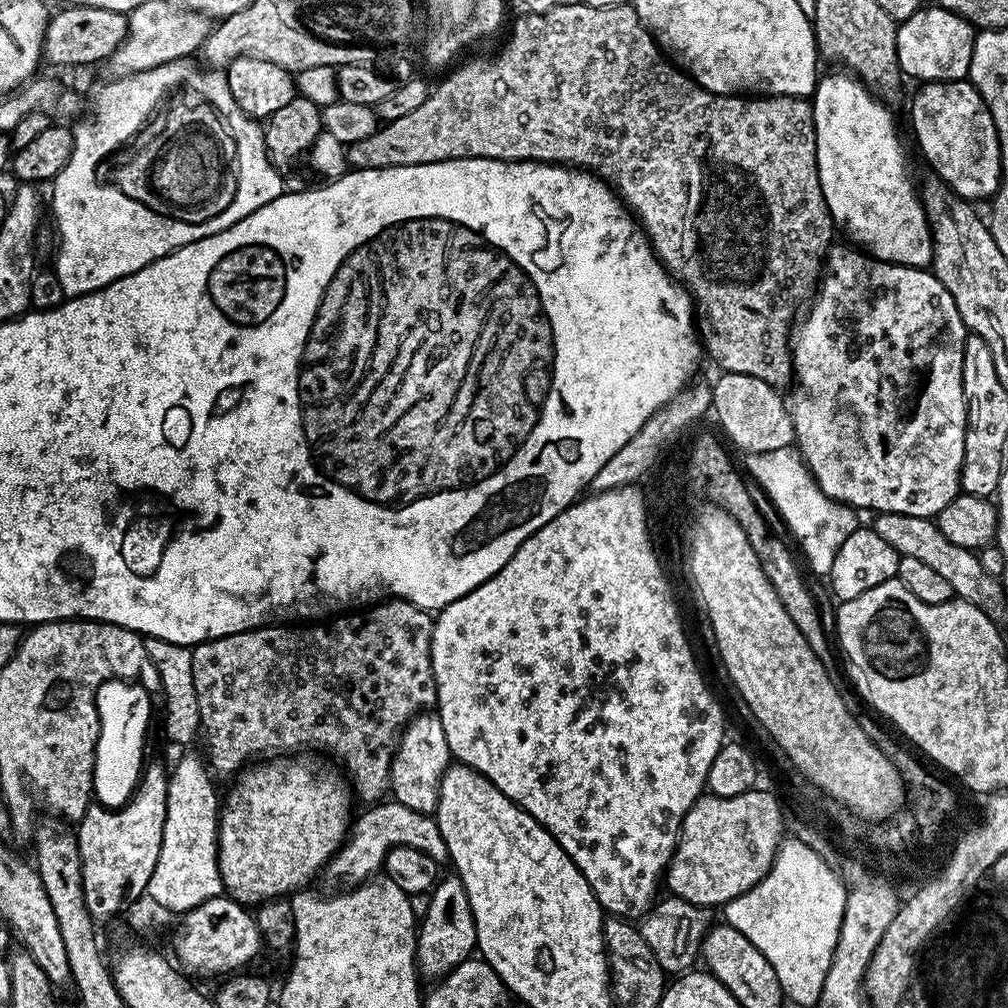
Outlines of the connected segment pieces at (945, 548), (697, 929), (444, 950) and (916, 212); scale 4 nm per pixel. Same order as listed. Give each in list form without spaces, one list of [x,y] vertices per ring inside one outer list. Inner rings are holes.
[[[882,512],[875,517],[874,527],[878,538],[890,542],[899,556],[920,559],[925,566],[930,566],[946,582],[950,582],[953,593],[959,599],[978,605],[990,617],[1000,618],[1004,612],[1004,588],[991,576],[993,573],[979,560],[977,553],[971,548],[954,546],[942,530],[938,530],[935,519],[927,516],[911,516],[910,514],[894,514]]]
[[[668,894],[657,899],[646,915],[639,917],[638,927],[642,938],[650,946],[654,958],[658,958],[658,966],[666,974],[683,974],[697,963],[704,947],[704,936],[713,927],[712,912],[698,904],[691,904],[682,898]]]
[[[445,875],[428,896],[428,907],[422,913],[416,937],[416,966],[421,977],[443,978],[453,972],[463,960],[477,951],[474,914],[470,910],[470,898],[466,898],[466,886],[459,876]]]
[[[844,70],[836,71],[840,72],[832,72],[821,78],[816,88],[816,100],[811,101],[816,127],[818,178],[833,225],[839,231],[841,228],[855,247],[876,260],[927,269],[932,263],[932,225],[924,212],[924,201],[920,199],[917,181],[912,181],[908,152],[896,129],[896,120],[884,105],[887,103],[878,98],[863,80]]]

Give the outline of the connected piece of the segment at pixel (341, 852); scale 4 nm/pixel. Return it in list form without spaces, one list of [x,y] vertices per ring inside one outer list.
[[[376,802],[364,813],[355,817],[351,825],[348,839],[344,845],[332,855],[326,865],[326,877],[336,890],[351,890],[371,880],[384,867],[384,859],[391,848],[410,846],[414,850],[422,850],[430,858],[438,862],[448,860],[446,842],[438,830],[435,819],[429,813],[410,810],[410,806],[402,806],[395,802]]]

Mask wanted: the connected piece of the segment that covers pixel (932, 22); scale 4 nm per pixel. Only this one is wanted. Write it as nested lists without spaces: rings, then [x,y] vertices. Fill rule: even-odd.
[[[922,6],[910,18],[899,21],[896,30],[898,62],[905,77],[913,76],[916,82],[934,80],[967,80],[970,62],[977,55],[977,29],[966,18],[950,14],[939,6]]]

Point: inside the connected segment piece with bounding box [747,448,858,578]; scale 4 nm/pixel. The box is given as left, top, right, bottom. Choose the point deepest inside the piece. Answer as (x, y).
(822, 524)

